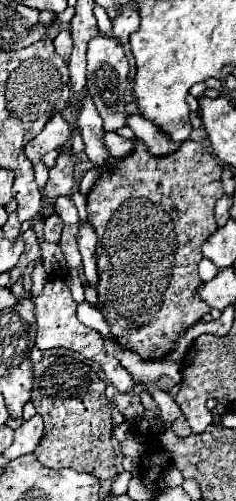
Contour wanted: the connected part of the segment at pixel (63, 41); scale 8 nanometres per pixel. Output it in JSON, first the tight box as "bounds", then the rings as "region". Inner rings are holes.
{"bounds":[53,31,73,61],"region":[[[61,31],[61,33],[53,39],[53,43],[55,43],[55,49],[57,49],[57,53],[61,55],[61,59],[67,61],[69,55],[71,55],[71,49],[73,49],[71,33],[69,33],[69,31]]]}

